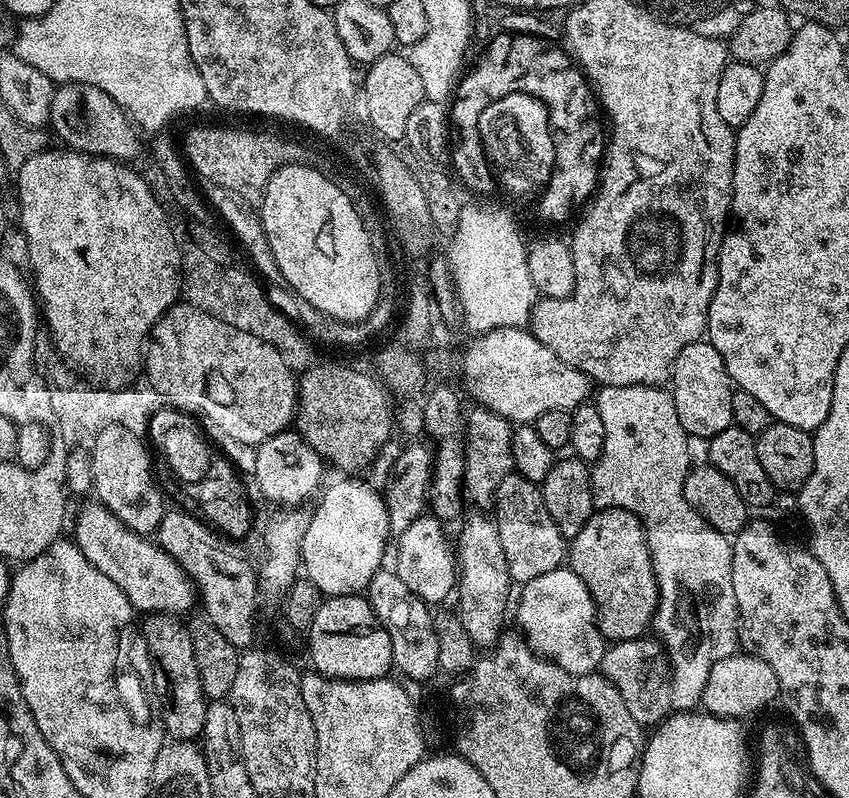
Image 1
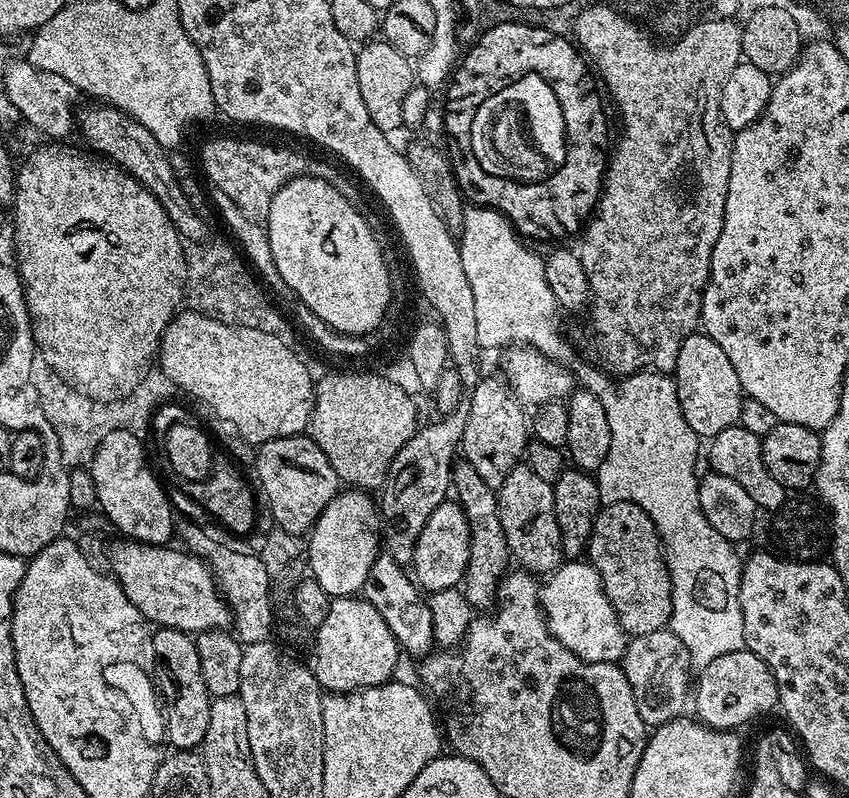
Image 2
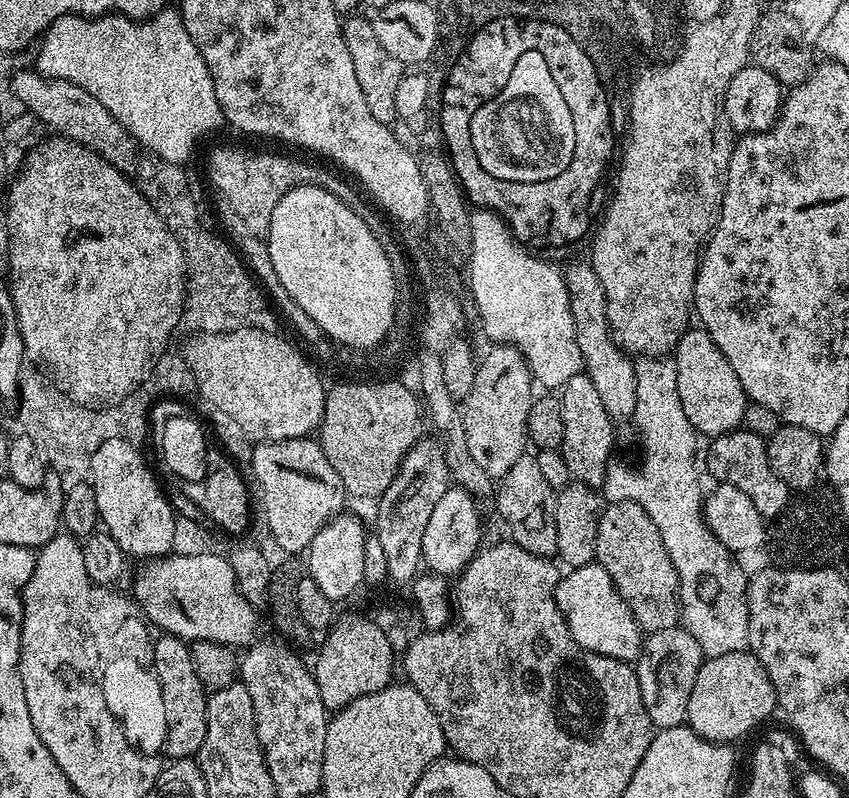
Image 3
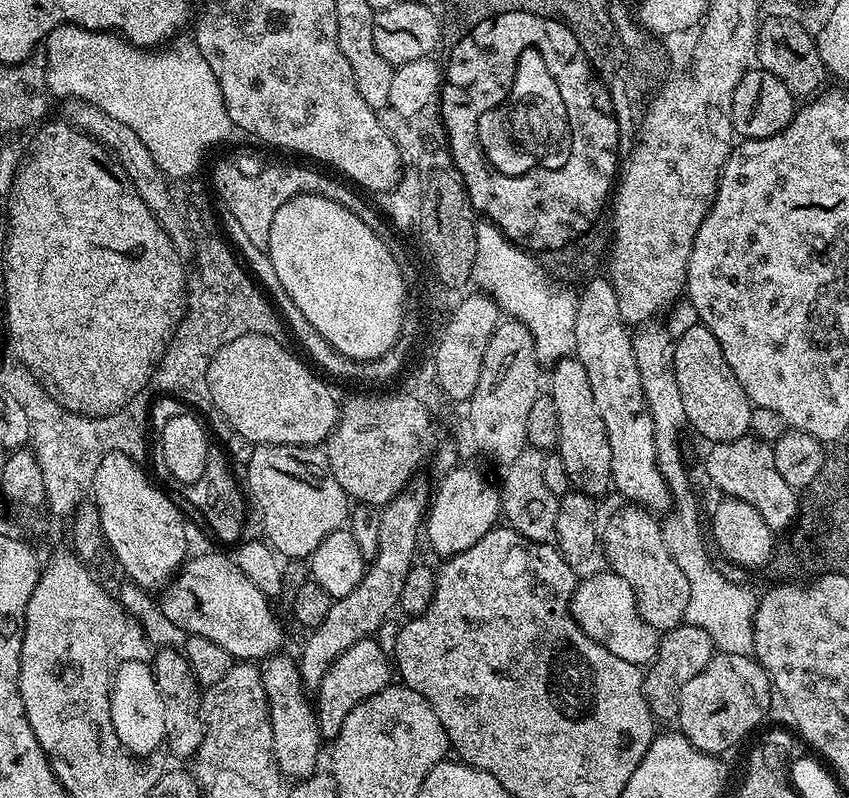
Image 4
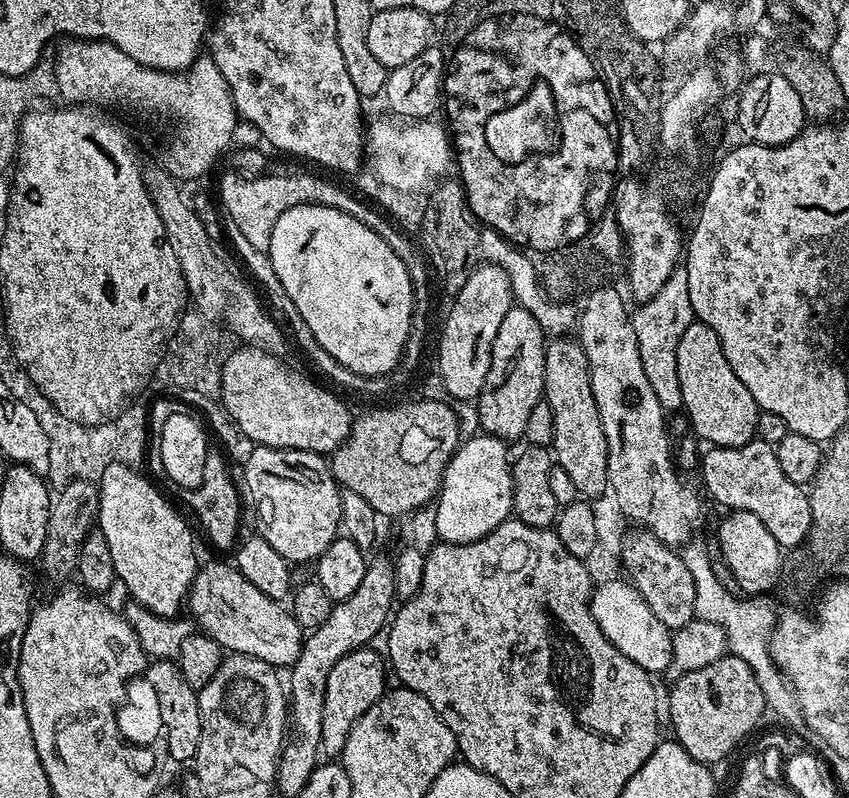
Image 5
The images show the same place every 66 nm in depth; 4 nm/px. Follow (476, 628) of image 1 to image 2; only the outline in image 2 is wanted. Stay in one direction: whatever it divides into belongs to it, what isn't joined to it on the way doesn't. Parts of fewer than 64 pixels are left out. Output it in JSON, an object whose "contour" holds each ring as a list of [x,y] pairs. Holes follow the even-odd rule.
{"contour":[[[457,459],[452,466],[452,490],[467,516],[471,530],[470,558],[464,572],[462,591],[476,610],[489,609],[497,599],[499,583],[510,566],[510,553],[497,508],[497,491],[486,484],[468,460]]]}

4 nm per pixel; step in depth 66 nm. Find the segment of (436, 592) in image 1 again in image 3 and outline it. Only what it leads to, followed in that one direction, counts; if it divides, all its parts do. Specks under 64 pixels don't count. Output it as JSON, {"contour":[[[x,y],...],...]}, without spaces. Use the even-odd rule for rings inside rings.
{"contour":[[[449,486],[446,494],[434,506],[430,513],[430,522],[426,522],[426,534],[422,534],[422,564],[429,573],[445,578],[455,578],[476,557],[482,547],[480,541],[480,512],[478,501],[464,488]]]}

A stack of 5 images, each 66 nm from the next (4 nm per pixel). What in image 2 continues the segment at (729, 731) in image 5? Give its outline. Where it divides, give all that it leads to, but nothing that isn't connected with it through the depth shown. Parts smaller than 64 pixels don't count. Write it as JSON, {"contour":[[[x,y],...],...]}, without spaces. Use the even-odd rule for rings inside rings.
{"contour":[[[747,650],[722,654],[722,658],[714,658],[714,662],[703,665],[694,684],[695,715],[709,728],[740,730],[743,724],[758,719],[763,712],[770,711],[772,707],[775,709],[779,698],[770,666]]]}

